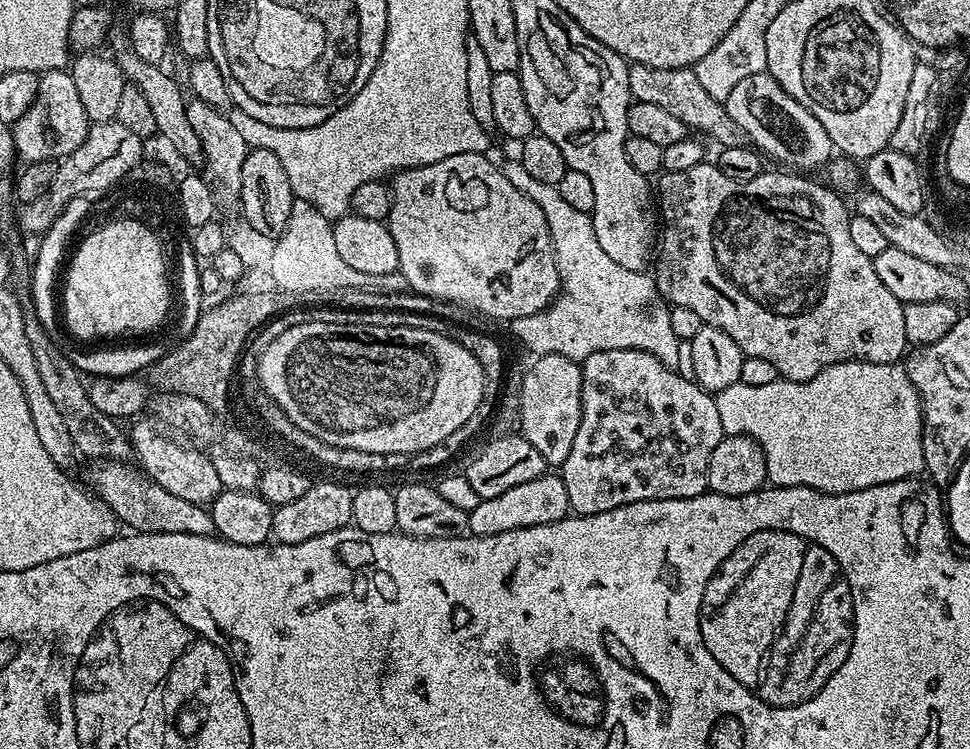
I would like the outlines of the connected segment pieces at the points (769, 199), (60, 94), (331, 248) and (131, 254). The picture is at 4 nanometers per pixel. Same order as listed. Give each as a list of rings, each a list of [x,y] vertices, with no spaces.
[[[705,162],[698,166],[690,166],[690,170],[677,172],[664,172],[659,177],[658,184],[658,216],[662,221],[662,231],[658,236],[658,251],[654,256],[654,279],[656,291],[669,305],[686,306],[686,310],[694,310],[698,318],[702,318],[704,325],[709,324],[722,334],[730,334],[734,342],[742,349],[745,356],[766,358],[766,362],[774,365],[777,377],[806,382],[822,370],[835,364],[850,362],[851,360],[865,360],[871,364],[900,364],[905,359],[906,349],[909,347],[906,338],[906,318],[904,305],[886,286],[878,279],[878,270],[874,270],[872,257],[861,254],[850,238],[848,217],[850,208],[844,205],[844,200],[839,191],[825,186],[823,183],[815,184],[807,180],[807,175],[793,174],[788,170],[765,170],[758,178],[750,178],[750,182],[734,182],[734,178],[726,178],[722,170],[716,168],[715,163]]]
[[[71,71],[45,72],[40,76],[38,94],[30,110],[26,110],[24,117],[12,128],[12,137],[24,164],[59,162],[82,146],[89,127],[90,121],[86,118],[86,110],[82,110]]]
[[[293,199],[290,222],[286,222],[286,230],[281,236],[275,237],[272,248],[272,261],[268,268],[272,271],[272,280],[282,292],[317,292],[323,294],[340,288],[363,289],[366,277],[354,266],[349,266],[342,254],[338,254],[338,245],[334,243],[332,233],[333,221],[319,212],[310,202]]]
[[[119,227],[117,229],[107,229],[98,231],[89,231],[88,237],[80,244],[80,249],[73,251],[70,256],[70,263],[67,265],[66,274],[62,280],[62,320],[68,328],[80,340],[96,340],[99,336],[124,336],[127,332],[148,332],[151,328],[156,328],[164,320],[164,315],[168,312],[168,276],[170,276],[169,267],[160,267],[160,251],[158,245],[152,244],[148,236],[144,236],[144,228]]]

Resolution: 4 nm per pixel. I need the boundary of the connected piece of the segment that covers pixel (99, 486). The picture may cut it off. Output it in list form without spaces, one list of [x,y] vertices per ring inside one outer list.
[[[120,458],[93,459],[88,465],[88,480],[96,490],[95,495],[102,501],[121,525],[129,524],[133,533],[149,532],[150,534],[194,534],[211,536],[216,531],[212,513],[203,504],[186,502],[158,486],[149,476],[144,475],[139,467],[124,464]]]

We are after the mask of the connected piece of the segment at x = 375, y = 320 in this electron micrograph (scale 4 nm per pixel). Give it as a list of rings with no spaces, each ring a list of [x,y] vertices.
[[[356,310],[353,316],[350,316],[351,323],[369,324],[370,326],[410,326],[411,328],[421,328],[422,330],[434,330],[438,334],[442,334],[446,338],[450,338],[454,342],[458,342],[458,346],[466,346],[466,350],[470,350],[470,354],[474,354],[474,358],[478,358],[478,366],[482,366],[484,371],[484,397],[478,406],[476,414],[470,418],[470,422],[466,422],[466,426],[462,426],[458,430],[454,430],[454,434],[450,434],[450,438],[446,438],[444,444],[439,444],[437,448],[431,448],[425,452],[415,453],[411,457],[412,464],[416,468],[436,468],[439,464],[444,464],[451,458],[452,452],[456,452],[463,446],[467,440],[472,440],[480,432],[480,427],[484,423],[493,419],[494,413],[498,407],[498,401],[502,395],[504,384],[504,348],[498,341],[488,332],[479,332],[473,328],[466,328],[462,324],[451,324],[448,320],[440,320],[436,316],[427,316],[426,314],[414,314],[413,312],[395,312],[394,310],[386,310],[385,312],[377,312],[375,310]]]

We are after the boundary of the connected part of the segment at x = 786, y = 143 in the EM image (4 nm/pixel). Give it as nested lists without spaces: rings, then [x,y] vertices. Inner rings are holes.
[[[767,72],[742,78],[742,82],[730,90],[730,98],[722,103],[730,118],[734,118],[734,122],[746,130],[749,141],[769,161],[777,160],[780,163],[777,165],[788,170],[808,170],[804,168],[823,169],[833,159],[830,134],[822,130],[822,122],[818,122],[818,118],[814,118],[806,106],[790,98],[790,94],[786,94],[786,90],[782,90],[782,86],[778,86],[776,79]]]

